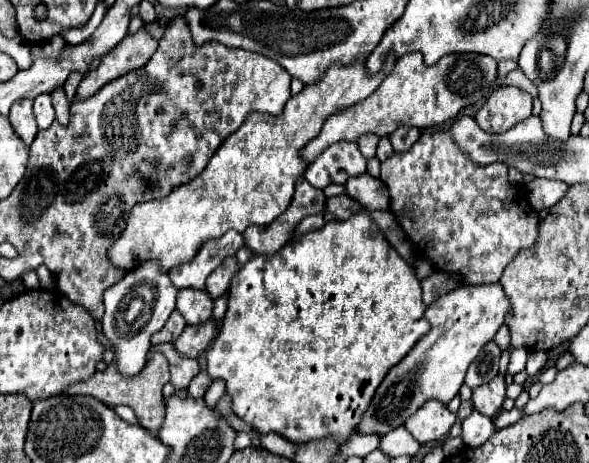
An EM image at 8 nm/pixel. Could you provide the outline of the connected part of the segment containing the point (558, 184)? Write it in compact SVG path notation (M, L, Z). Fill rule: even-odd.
M535 179L527 185L527 199L533 203L533 209L543 211L547 207L553 207L567 191L567 183L563 181L549 181L549 179ZM533 197L533 199L531 199Z

